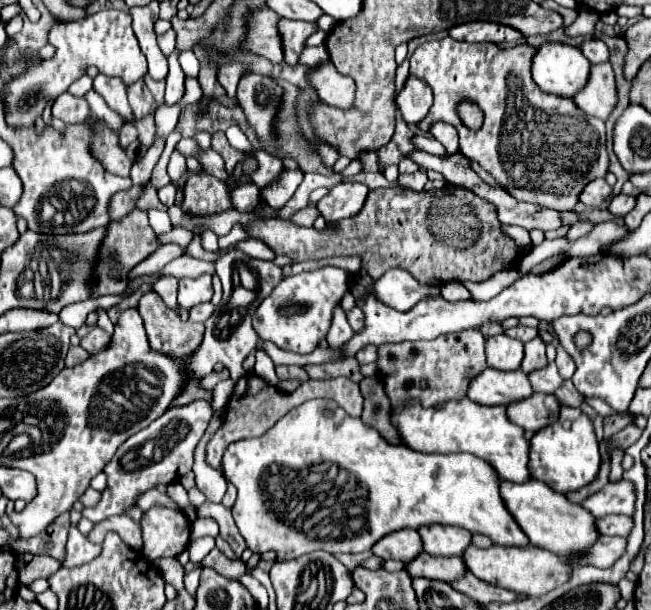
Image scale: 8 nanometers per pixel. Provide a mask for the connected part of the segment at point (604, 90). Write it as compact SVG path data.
M611 63L591 65L587 85L573 97L575 105L583 109L587 115L595 115L597 119L607 119L617 105L617 91Z

